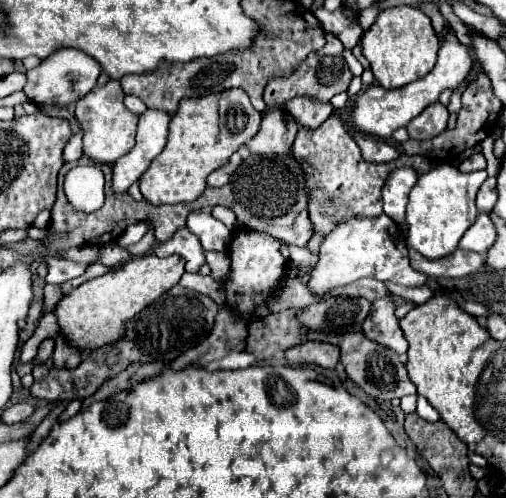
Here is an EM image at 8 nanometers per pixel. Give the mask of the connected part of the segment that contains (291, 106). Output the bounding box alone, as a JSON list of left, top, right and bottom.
[286,97,334,129]

